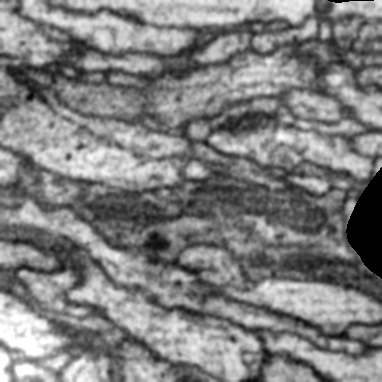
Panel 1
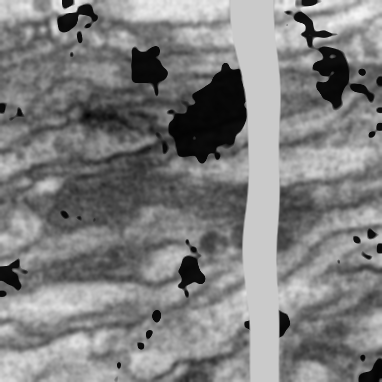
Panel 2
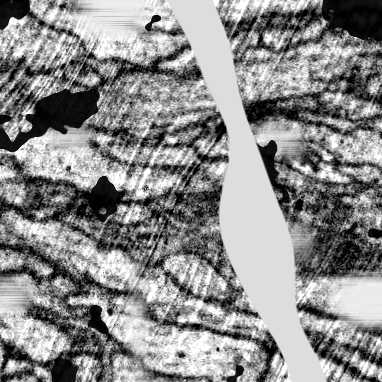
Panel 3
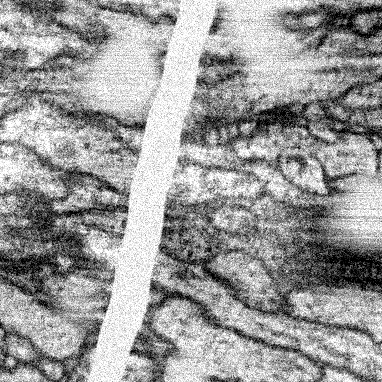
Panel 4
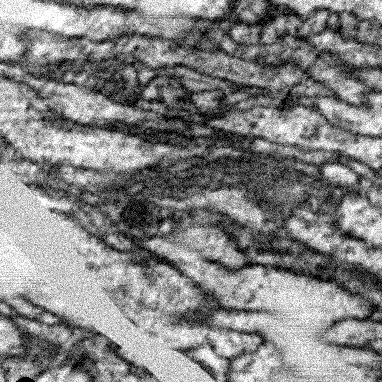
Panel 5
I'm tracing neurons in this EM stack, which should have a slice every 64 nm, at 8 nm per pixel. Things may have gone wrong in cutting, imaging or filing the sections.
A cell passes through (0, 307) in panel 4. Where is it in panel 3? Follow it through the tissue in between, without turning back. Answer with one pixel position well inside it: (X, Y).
(38, 339)

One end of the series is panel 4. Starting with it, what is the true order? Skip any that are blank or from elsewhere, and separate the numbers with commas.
4, 3, 1, 2, 5

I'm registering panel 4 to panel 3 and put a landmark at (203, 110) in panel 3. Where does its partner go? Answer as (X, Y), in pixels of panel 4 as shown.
(238, 112)

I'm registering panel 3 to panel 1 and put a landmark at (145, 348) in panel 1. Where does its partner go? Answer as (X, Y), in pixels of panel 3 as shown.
(121, 353)

